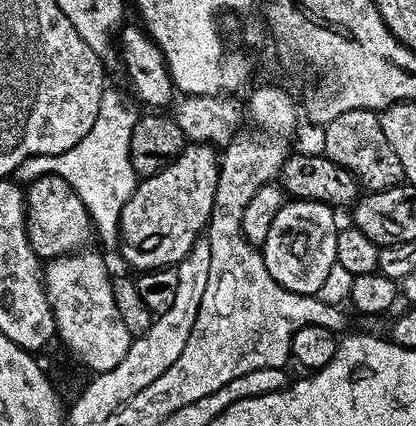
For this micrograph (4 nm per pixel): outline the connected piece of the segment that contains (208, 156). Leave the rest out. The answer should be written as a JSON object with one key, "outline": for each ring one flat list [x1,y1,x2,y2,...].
{"outline":[[189,142,168,166,138,183,117,223,119,253,131,267,152,270,180,263,198,239,197,231,208,225,215,202,218,167,214,145]]}

